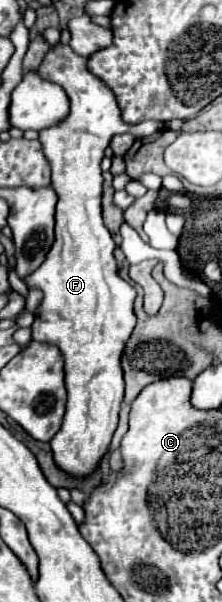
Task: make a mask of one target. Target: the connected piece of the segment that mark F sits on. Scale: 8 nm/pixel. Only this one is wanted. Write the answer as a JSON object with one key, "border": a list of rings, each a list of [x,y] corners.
{"border":[[[53,45],[43,63],[39,65],[39,75],[43,79],[49,79],[53,83],[59,83],[67,97],[71,99],[71,115],[49,129],[39,131],[39,141],[43,143],[43,153],[47,161],[51,163],[51,185],[59,195],[57,213],[55,213],[55,243],[49,249],[45,261],[39,269],[35,269],[31,275],[27,275],[25,283],[27,287],[35,287],[43,293],[43,299],[35,311],[35,323],[31,327],[33,341],[49,341],[57,343],[65,357],[65,385],[67,385],[67,413],[63,419],[63,425],[59,433],[51,439],[53,459],[55,465],[75,477],[85,479],[89,477],[97,465],[101,463],[103,455],[109,449],[111,437],[119,423],[119,409],[123,401],[123,369],[121,369],[121,355],[127,339],[131,337],[131,331],[135,329],[135,313],[133,313],[133,299],[137,291],[119,277],[117,263],[113,257],[113,237],[103,225],[101,217],[101,159],[103,151],[107,149],[111,137],[115,133],[131,133],[133,137],[147,137],[155,131],[163,129],[163,123],[159,121],[143,121],[137,125],[127,125],[121,119],[121,111],[117,107],[115,95],[95,77],[87,71],[87,59],[77,55],[69,45]]]}

